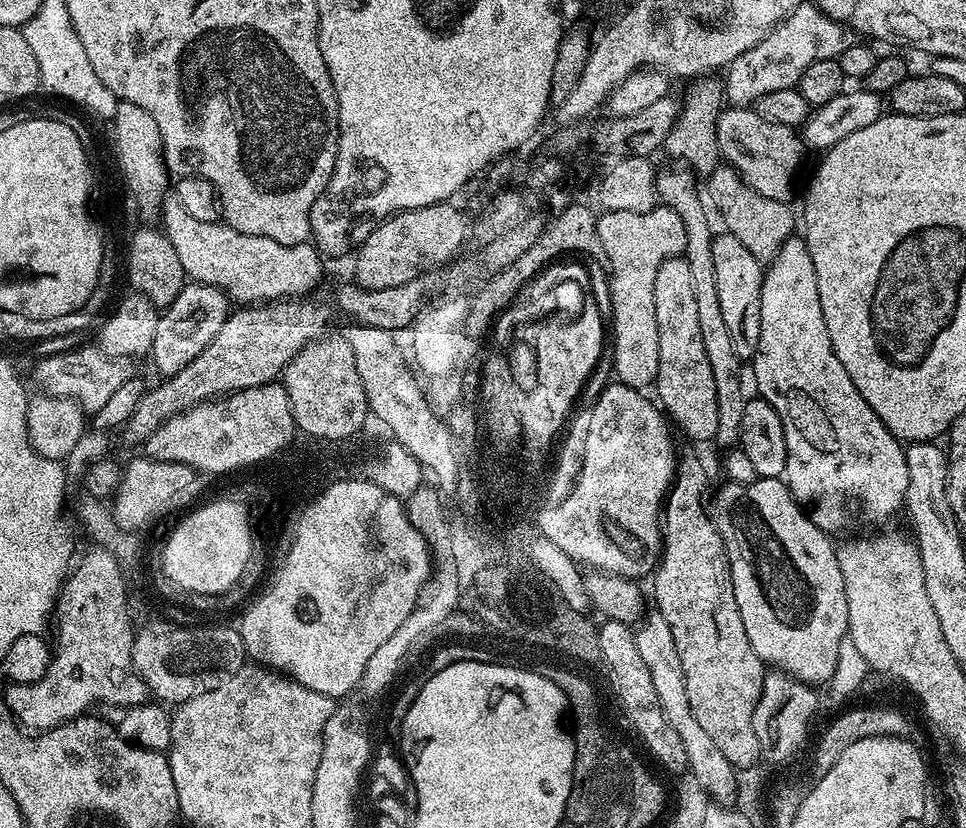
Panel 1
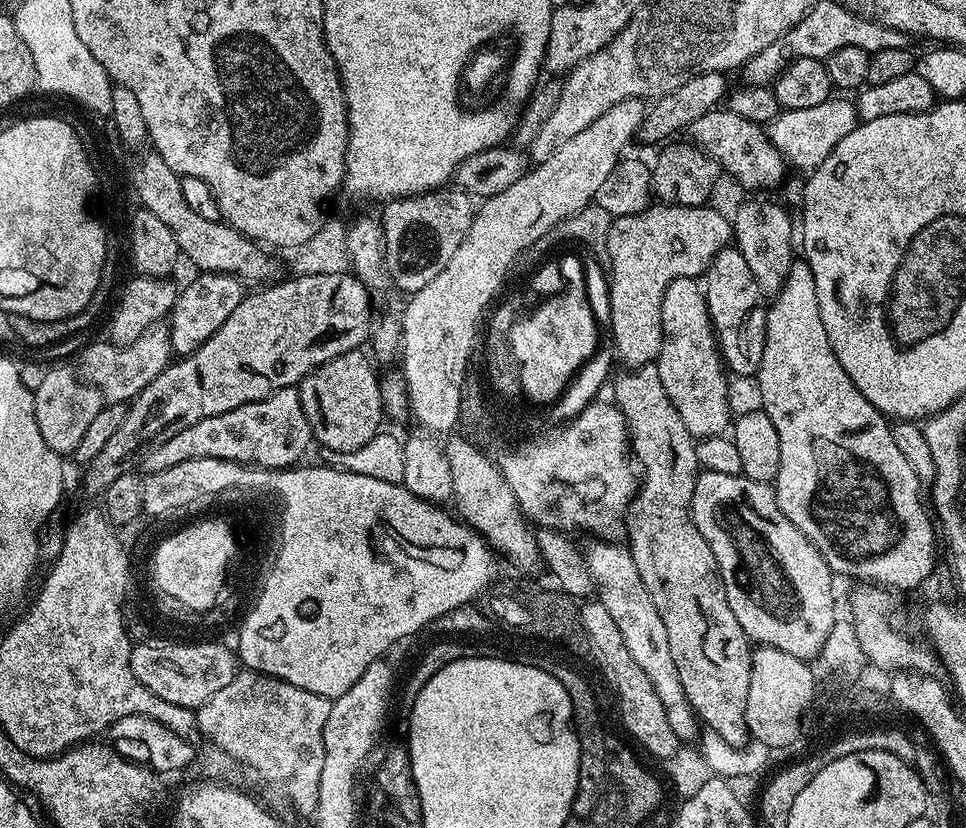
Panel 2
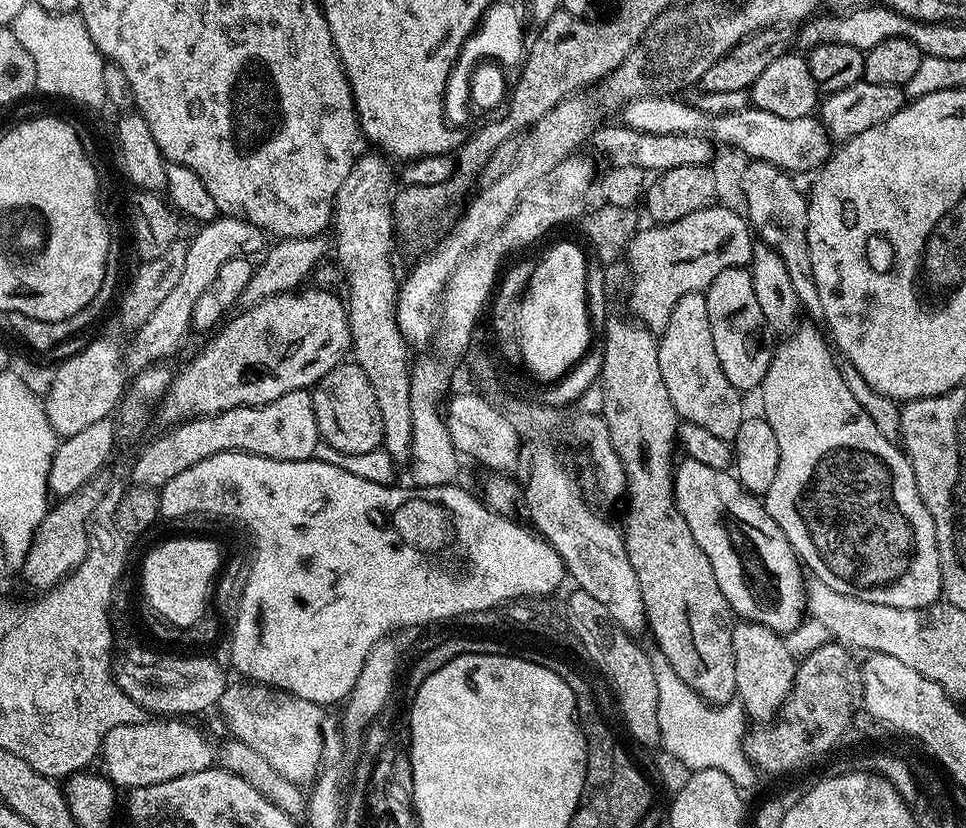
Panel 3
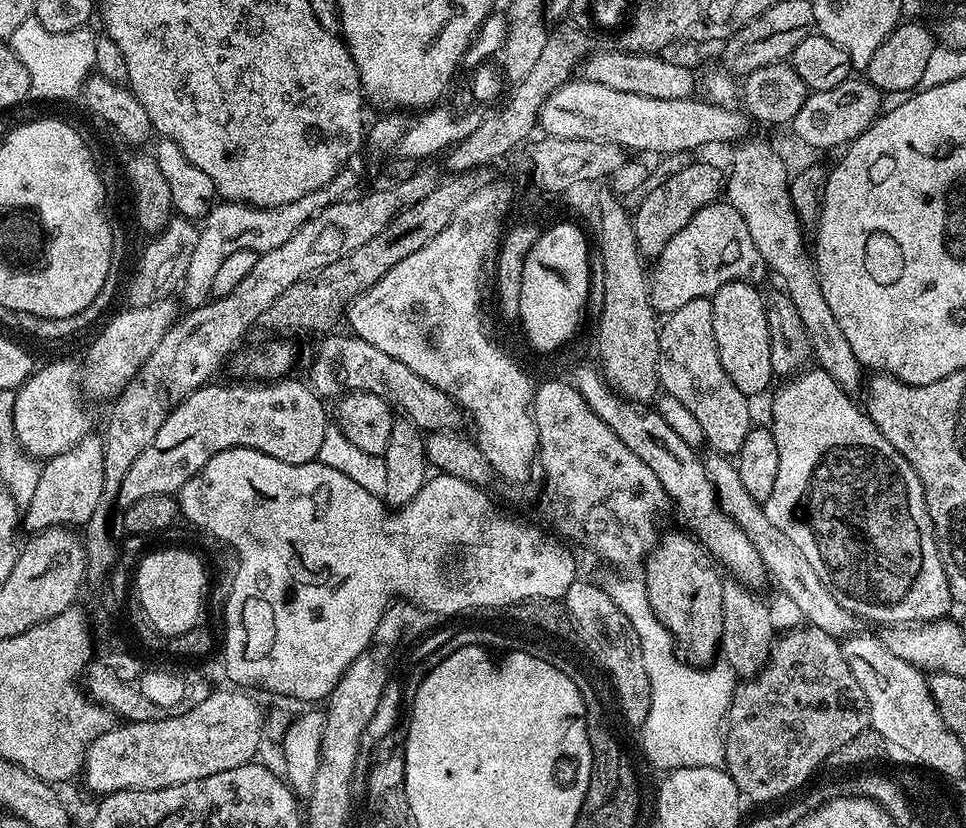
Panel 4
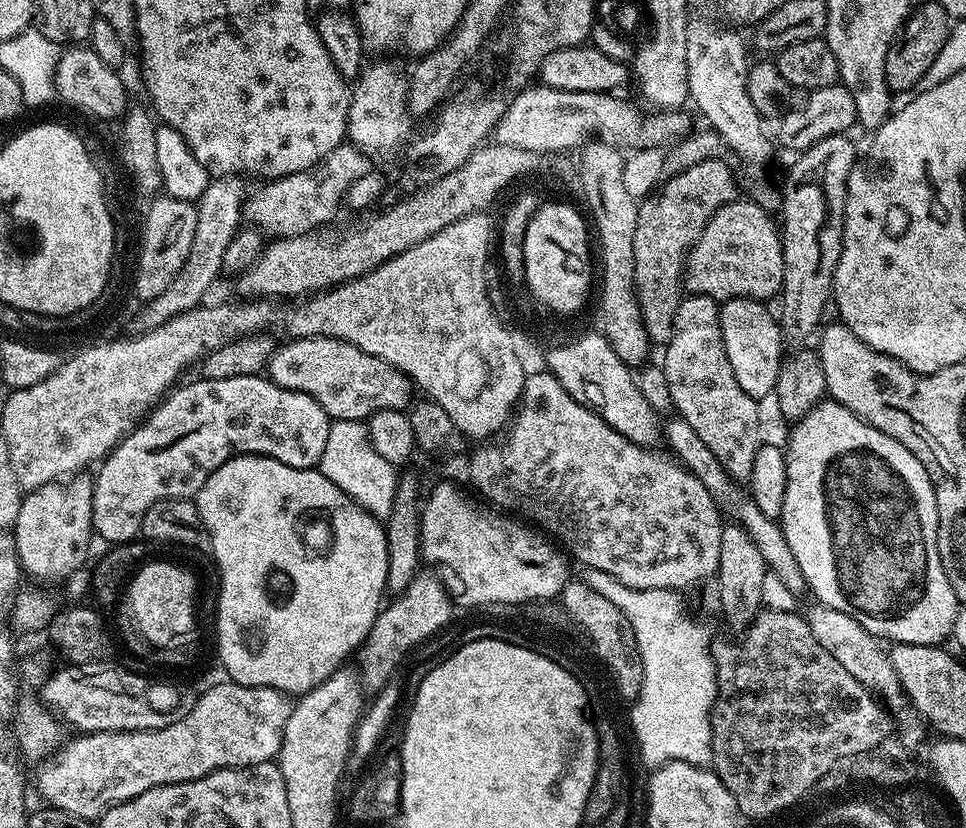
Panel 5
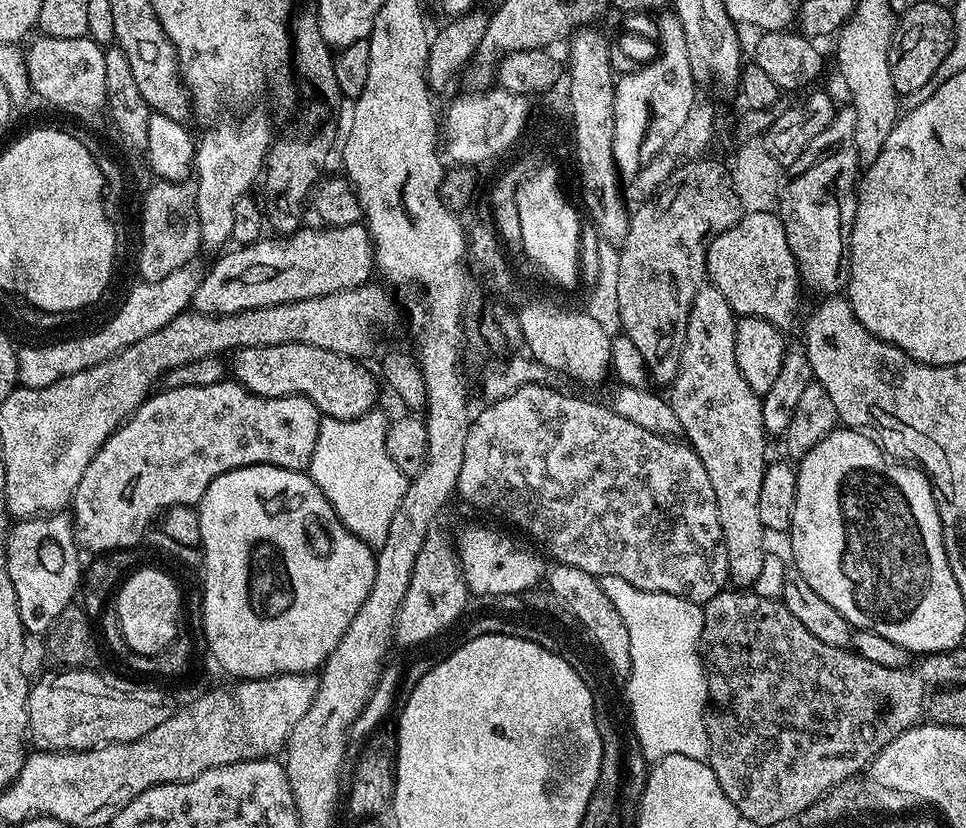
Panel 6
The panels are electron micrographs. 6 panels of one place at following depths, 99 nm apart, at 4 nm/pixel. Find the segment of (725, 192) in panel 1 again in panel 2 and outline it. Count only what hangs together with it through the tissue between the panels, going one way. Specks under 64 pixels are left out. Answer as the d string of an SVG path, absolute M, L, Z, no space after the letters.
M752 200L737 210L736 216L731 217L731 222L734 247L750 265L761 297L775 298L782 290L784 279L790 274L790 266L794 262L791 218L776 204L763 204L760 200Z

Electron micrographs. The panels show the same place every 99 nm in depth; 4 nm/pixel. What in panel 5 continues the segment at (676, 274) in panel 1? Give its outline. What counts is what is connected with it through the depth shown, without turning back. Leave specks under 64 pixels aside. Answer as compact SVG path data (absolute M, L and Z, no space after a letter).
M685 295L674 314L672 333L662 352L666 386L670 386L672 407L679 419L690 422L698 438L706 442L706 447L733 480L747 481L754 466L754 454L762 443L761 405L738 386L738 378L730 370L730 358L726 358L726 346L722 342L718 301L709 296Z

